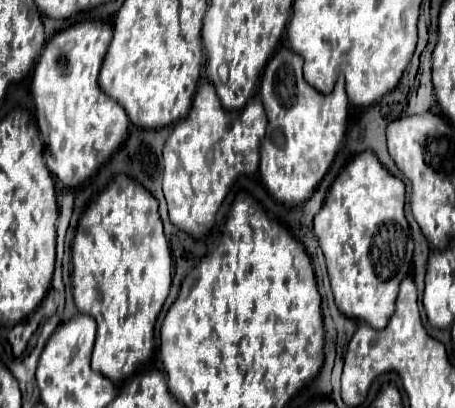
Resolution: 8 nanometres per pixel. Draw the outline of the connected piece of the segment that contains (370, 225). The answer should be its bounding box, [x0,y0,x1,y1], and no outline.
[313,150,413,328]

